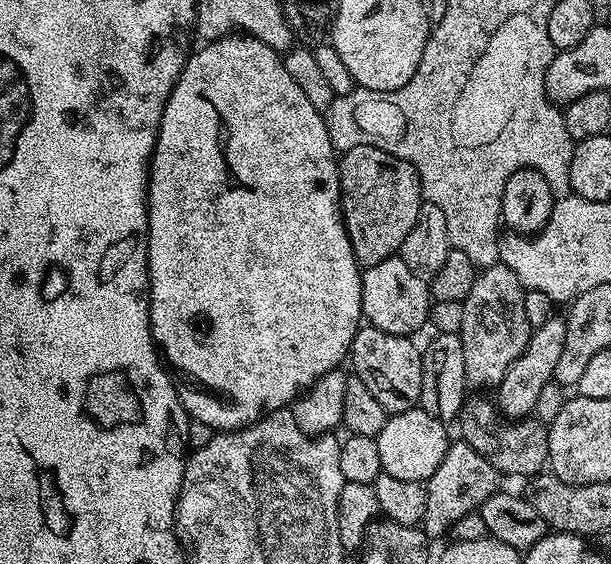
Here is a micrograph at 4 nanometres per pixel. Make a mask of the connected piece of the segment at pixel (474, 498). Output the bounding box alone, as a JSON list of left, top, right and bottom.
[423,440,499,540]

